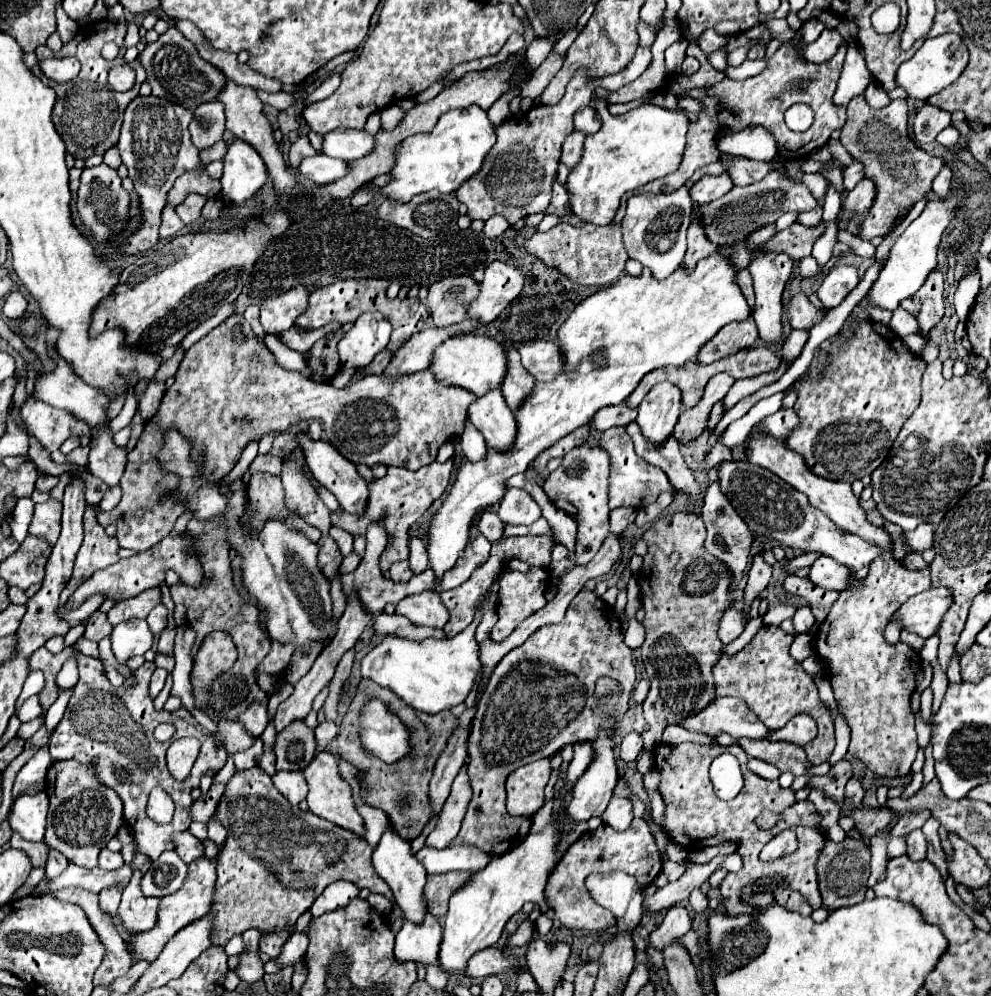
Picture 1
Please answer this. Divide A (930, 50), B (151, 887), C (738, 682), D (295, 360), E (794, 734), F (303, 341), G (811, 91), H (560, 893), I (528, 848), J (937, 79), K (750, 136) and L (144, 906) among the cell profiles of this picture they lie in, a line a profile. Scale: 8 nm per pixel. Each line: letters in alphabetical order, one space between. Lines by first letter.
A J
B
C
D
E
F
G
H
I
K
L

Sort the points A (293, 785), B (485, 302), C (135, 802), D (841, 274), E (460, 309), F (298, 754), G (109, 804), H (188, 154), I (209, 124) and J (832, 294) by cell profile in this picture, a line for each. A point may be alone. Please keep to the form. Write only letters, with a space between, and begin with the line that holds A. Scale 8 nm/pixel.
A
B
C
D J
E
F
G
H
I

